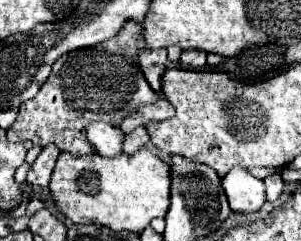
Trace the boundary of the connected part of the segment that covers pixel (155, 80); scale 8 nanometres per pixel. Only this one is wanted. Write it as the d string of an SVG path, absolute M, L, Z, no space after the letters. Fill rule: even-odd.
M165 48L139 52L139 68L155 92L159 92L159 88L161 88L161 74L165 72L167 66L169 66L169 62L167 62L167 50Z

